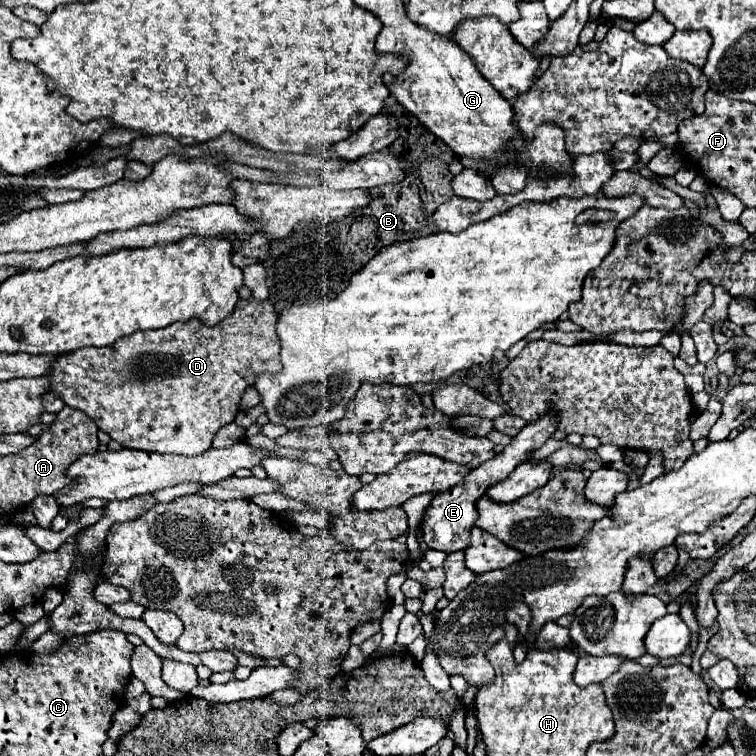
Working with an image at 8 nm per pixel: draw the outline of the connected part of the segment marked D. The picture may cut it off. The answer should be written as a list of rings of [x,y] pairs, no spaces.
[[[249,296],[249,300],[241,300],[239,306],[235,306],[235,310],[231,312],[231,316],[227,316],[223,322],[215,324],[215,326],[205,326],[203,322],[199,322],[197,318],[191,318],[187,322],[175,322],[163,330],[147,330],[143,334],[131,334],[131,338],[121,338],[119,342],[105,346],[105,348],[85,348],[85,350],[75,350],[71,354],[63,354],[57,358],[55,366],[51,368],[51,374],[47,374],[51,378],[51,390],[55,394],[59,394],[67,406],[83,410],[101,430],[105,430],[113,440],[117,440],[119,444],[123,444],[125,448],[135,448],[135,450],[147,450],[147,452],[171,452],[171,454],[187,454],[187,456],[195,456],[205,452],[207,448],[211,448],[211,440],[215,436],[215,432],[233,422],[235,416],[239,414],[239,402],[243,392],[253,386],[257,374],[277,374],[281,370],[281,362],[279,362],[279,342],[277,342],[277,332],[275,332],[275,324],[277,324],[277,312],[273,308],[273,304],[269,300],[255,300]]]

